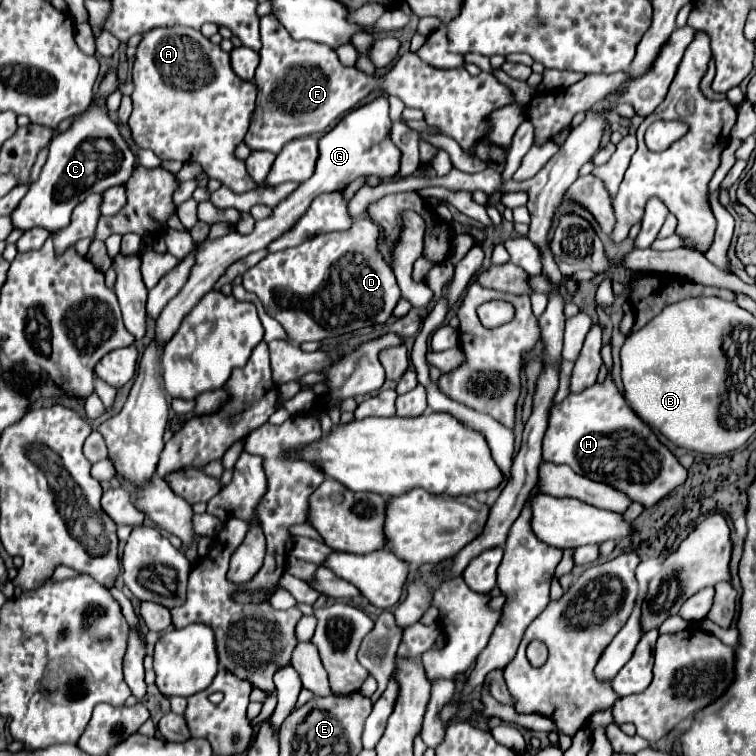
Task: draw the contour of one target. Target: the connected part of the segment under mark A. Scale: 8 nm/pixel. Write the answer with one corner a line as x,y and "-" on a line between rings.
185,26
149,30
137,48
131,76
135,90
131,94
133,112
129,116
129,126
139,148
153,150
161,160
199,162
209,178
221,180
227,188
239,194
249,192
257,186
247,174
245,162
237,160
233,154
251,126
257,106
257,86
233,74
231,58
221,50
219,44
213,44
199,30

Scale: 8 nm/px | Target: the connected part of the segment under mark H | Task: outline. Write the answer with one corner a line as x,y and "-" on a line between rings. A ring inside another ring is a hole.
611,376
603,384
585,388
577,394
569,394
561,404
555,404
549,418
549,428
543,438
543,460
553,464
567,464
577,474
587,476
595,482
603,482
613,486
615,490
627,494
631,502
643,504
643,508
653,506
663,496
667,496
673,488
687,480
687,470
679,464
679,460
657,440
651,428
627,406
625,398
617,390

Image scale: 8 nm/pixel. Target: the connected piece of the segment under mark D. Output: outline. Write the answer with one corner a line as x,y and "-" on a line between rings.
355,220
349,230
319,234
291,250
269,254
265,260
245,272
245,290
255,292
265,312
287,332
289,340
303,344
309,340
331,340
367,326
385,324
385,312
393,312
401,292
391,266
379,252
381,228
371,220

